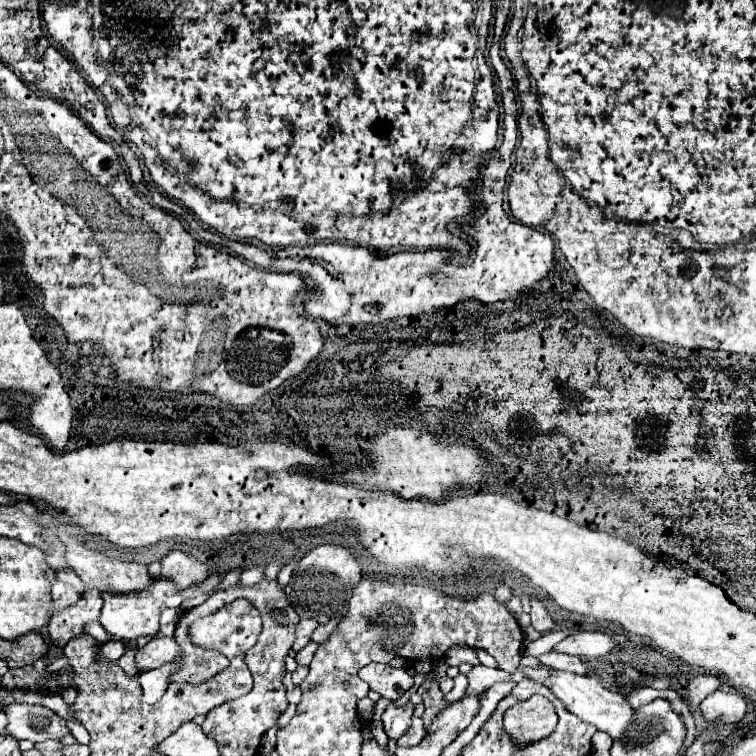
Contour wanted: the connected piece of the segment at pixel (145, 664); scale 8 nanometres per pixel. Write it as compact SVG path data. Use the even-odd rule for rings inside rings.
M156 636L152 638L144 648L140 648L136 652L136 662L138 662L138 670L152 670L152 668L160 668L162 664L174 662L176 658L182 658L182 650L176 644L176 640L164 638L164 636Z

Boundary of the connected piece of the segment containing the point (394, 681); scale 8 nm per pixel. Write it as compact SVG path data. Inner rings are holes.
M376 662L362 668L360 678L374 692L378 692L380 696L390 698L390 700L396 700L400 696L400 690L408 690L414 682L406 670L402 670L402 668L396 670L396 668L390 668L388 664L376 664ZM396 686L400 686L400 690Z

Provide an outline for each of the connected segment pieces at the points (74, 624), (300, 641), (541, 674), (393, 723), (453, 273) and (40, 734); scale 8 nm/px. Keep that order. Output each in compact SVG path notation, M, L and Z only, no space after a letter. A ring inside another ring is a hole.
M86 590L84 596L76 604L60 610L58 614L54 614L50 618L48 634L50 634L52 642L58 644L60 648L64 648L70 638L74 638L74 636L84 632L82 628L84 628L86 622L98 620L100 610L102 610L102 592ZM90 596L100 596L100 600L92 600Z
M302 618L300 620L300 624L298 624L298 630L296 630L296 640L294 640L294 646L292 646L292 650L302 650L308 642L310 642L310 638L312 638L312 632L318 628L320 624L314 620L314 618Z
M520 668L524 674L528 674L532 680L548 686L562 702L564 706L576 714L580 720L594 724L598 730L610 734L614 740L620 740L628 726L634 724L636 720L636 712L630 706L630 702L620 696L618 692L612 692L608 688L604 688L596 676L580 676L580 674L570 674L570 672L558 672L558 670L550 670L550 668Z
M390 704L386 708L386 712L382 714L382 724L384 724L384 732L388 734L388 738L398 740L410 728L412 712L414 712L412 704L404 704L404 706Z
M484 212L474 226L466 226L466 232L478 242L476 256L468 266L450 264L448 252L398 252L386 258L376 258L370 250L344 244L316 244L300 248L300 274L308 280L310 292L302 302L308 318L322 318L330 324L370 324L382 320L394 320L400 316L418 316L422 312L436 312L440 308L454 306L460 300L476 298L480 302L516 300L534 284L554 272L554 238L548 232L538 232L532 226L510 220L504 212Z
M10 704L4 708L8 716L6 734L18 740L62 740L70 734L66 720L40 704Z

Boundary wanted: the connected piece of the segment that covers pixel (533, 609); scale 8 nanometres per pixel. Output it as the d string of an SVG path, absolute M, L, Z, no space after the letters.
M530 596L530 616L532 616L532 626L538 630L538 632L548 632L554 628L554 620L552 616L548 614L544 602L538 598L538 596Z

